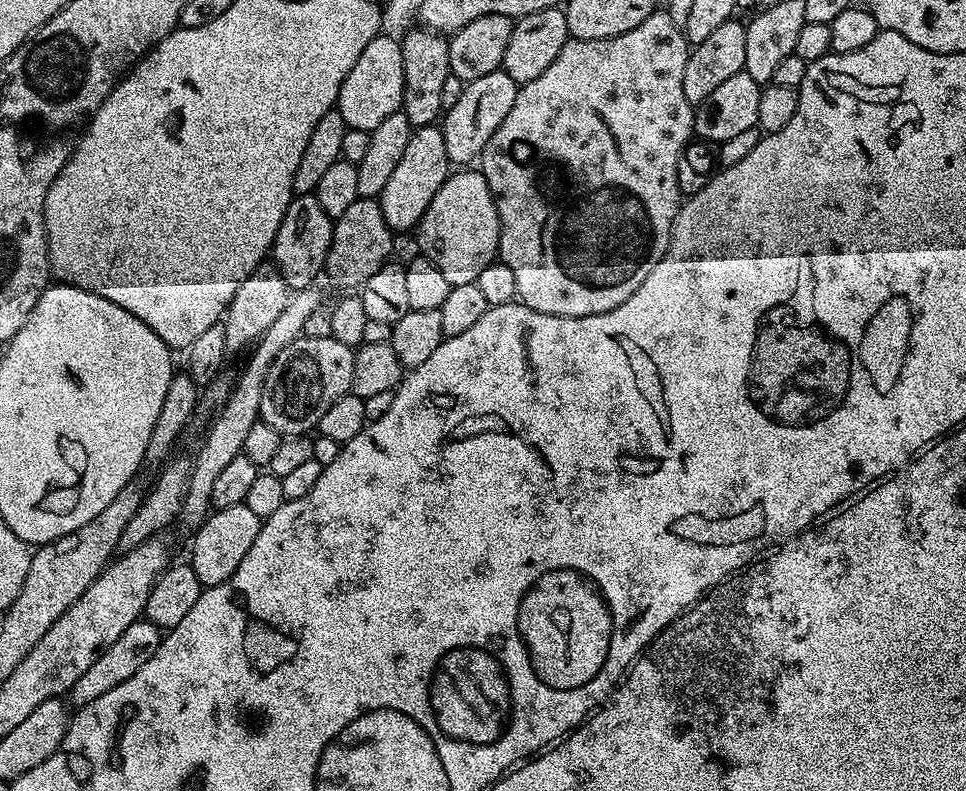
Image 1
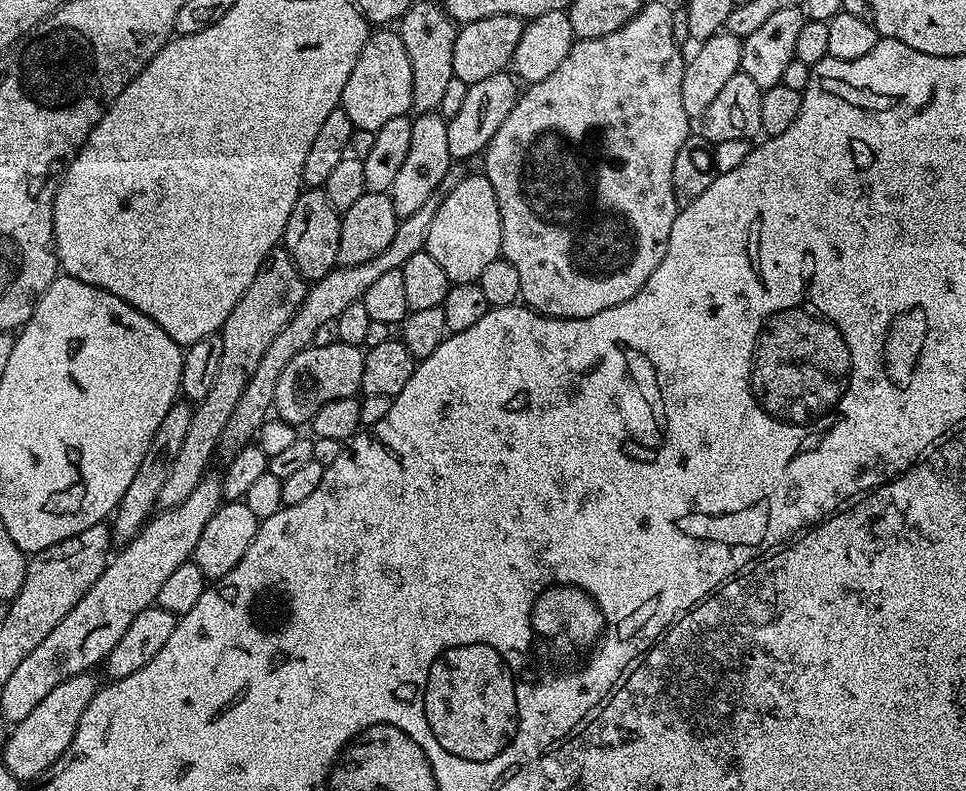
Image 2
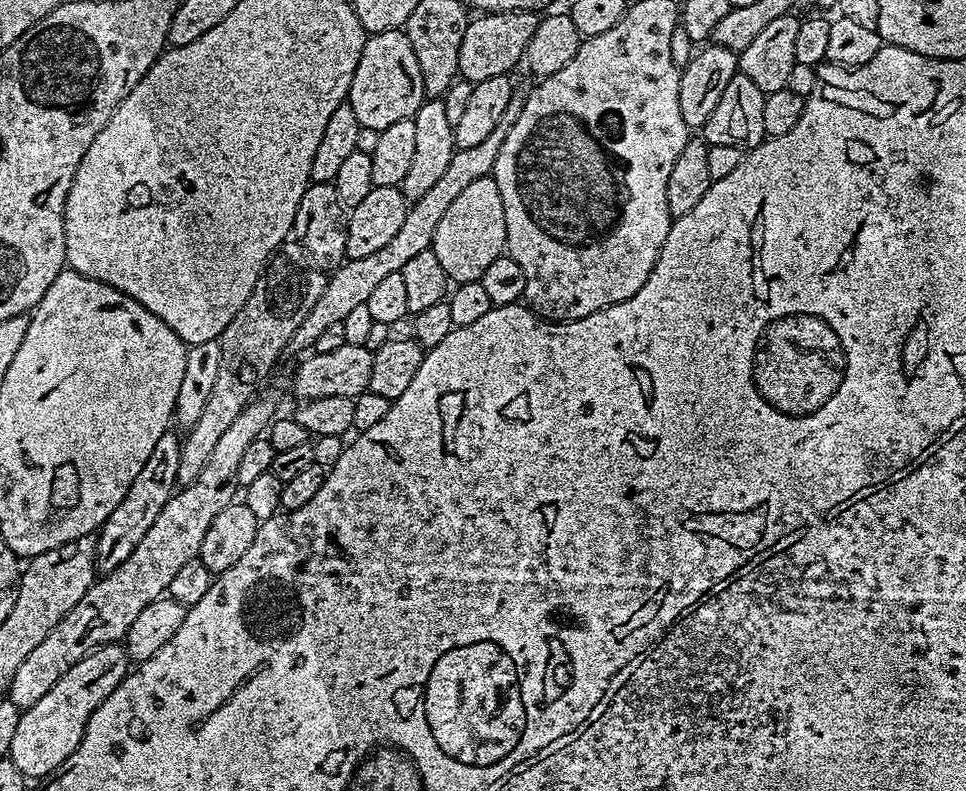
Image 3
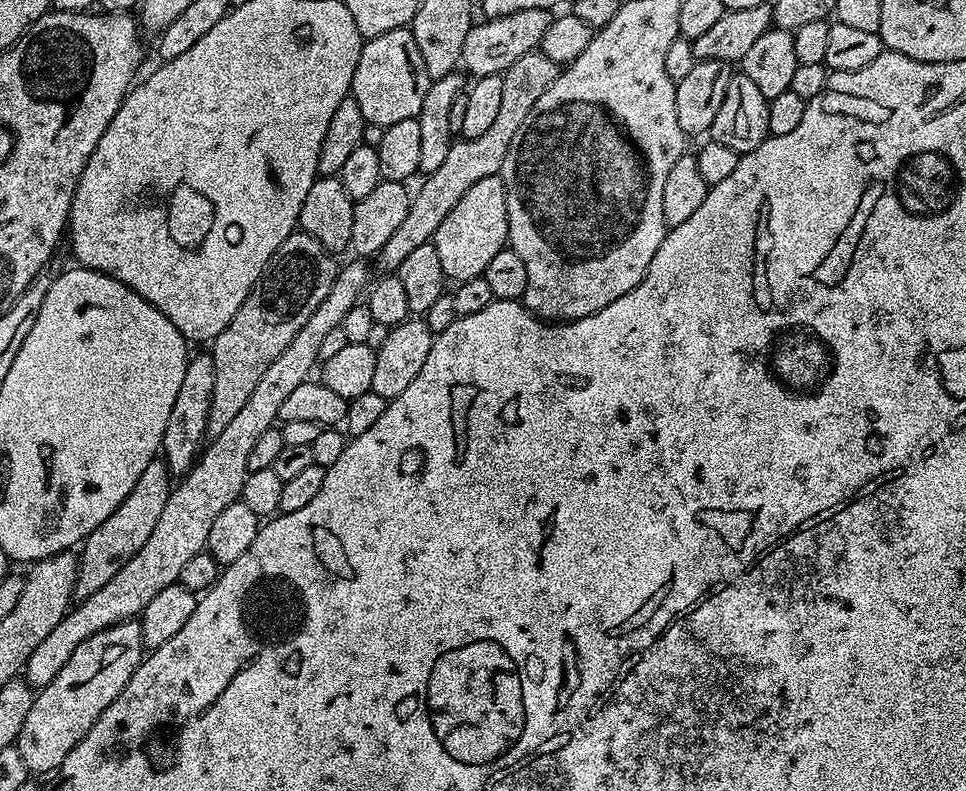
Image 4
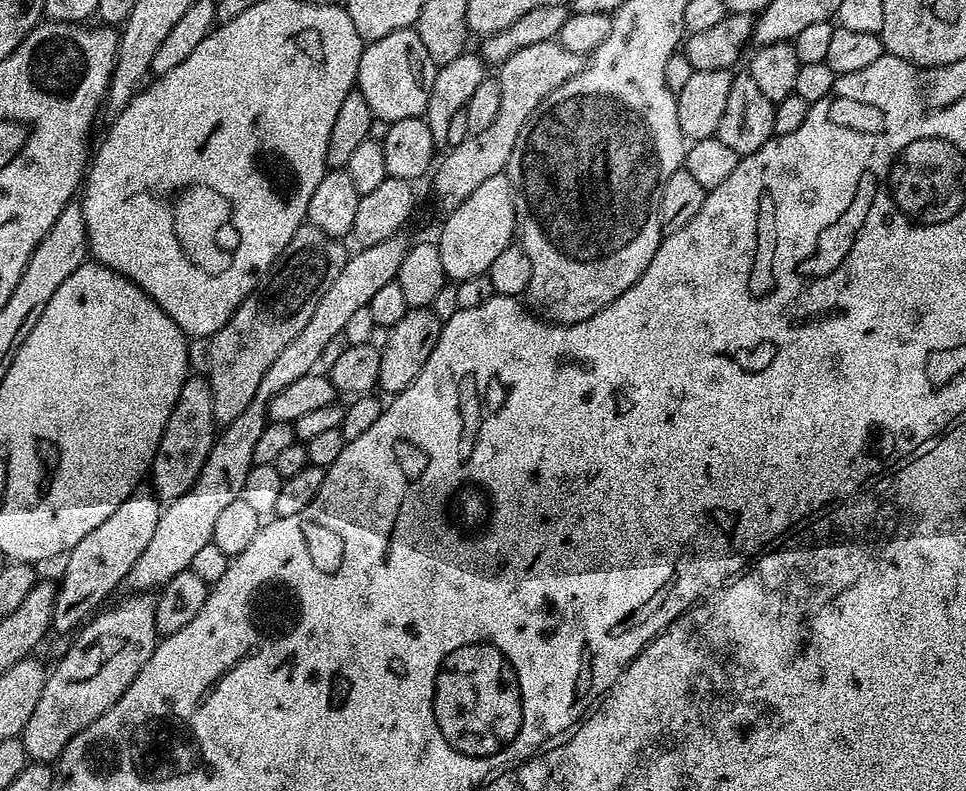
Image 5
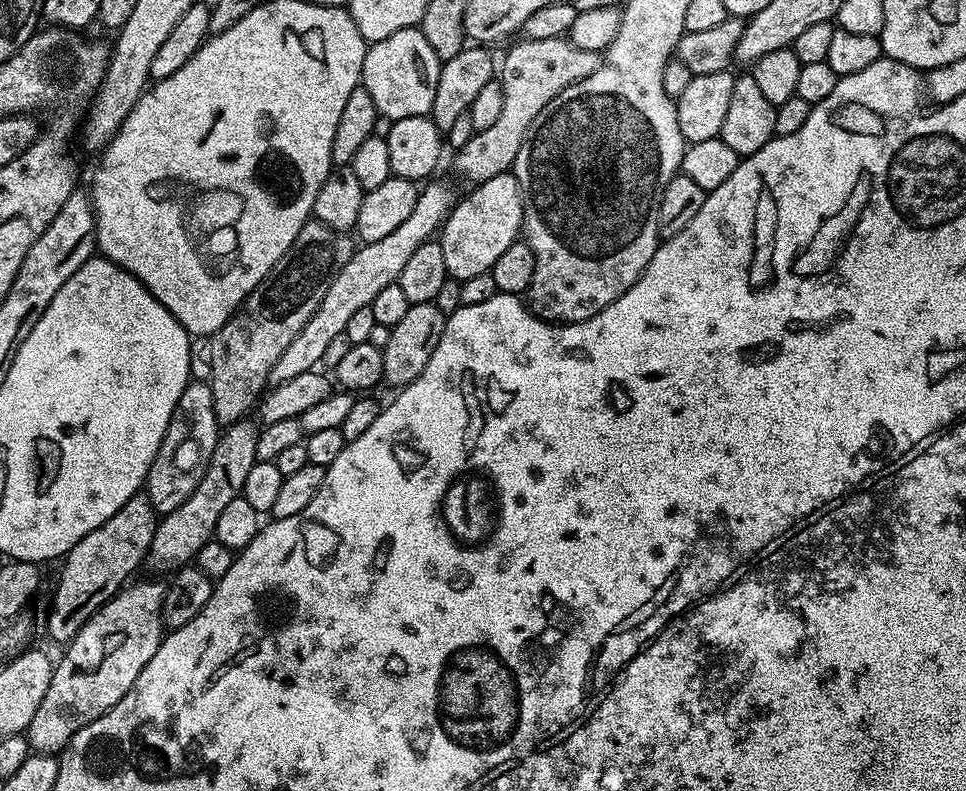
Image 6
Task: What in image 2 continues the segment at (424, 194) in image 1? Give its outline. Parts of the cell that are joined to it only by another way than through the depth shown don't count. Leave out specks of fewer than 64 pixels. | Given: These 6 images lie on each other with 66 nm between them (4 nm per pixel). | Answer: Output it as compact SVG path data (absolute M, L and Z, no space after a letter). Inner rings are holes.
M439 111L421 112L413 119L410 130L410 150L406 154L406 163L398 170L390 189L397 217L403 218L422 210L426 198L440 192L442 178L446 178L449 168L454 164L446 138L447 129L448 122Z

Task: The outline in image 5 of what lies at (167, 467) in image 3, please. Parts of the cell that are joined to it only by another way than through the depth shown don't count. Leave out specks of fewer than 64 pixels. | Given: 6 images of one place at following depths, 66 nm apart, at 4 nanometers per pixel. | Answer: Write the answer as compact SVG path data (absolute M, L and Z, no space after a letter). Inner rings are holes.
M137 490L126 498L126 502L122 502L122 506L118 506L118 510L114 510L114 514L110 514L110 518L106 518L106 522L102 522L102 526L94 526L94 530L90 530L90 534L86 534L86 538L82 538L82 542L78 542L78 546L74 546L67 552L66 559L63 561L63 563L65 562L64 577L58 580L54 614L52 615L51 631L53 633L72 631L75 633L105 603L103 600L119 584L123 585L127 581L130 566L134 566L134 562L138 562L138 558L142 558L142 550L146 550L151 536L154 535L161 507L161 501L157 500L151 491Z

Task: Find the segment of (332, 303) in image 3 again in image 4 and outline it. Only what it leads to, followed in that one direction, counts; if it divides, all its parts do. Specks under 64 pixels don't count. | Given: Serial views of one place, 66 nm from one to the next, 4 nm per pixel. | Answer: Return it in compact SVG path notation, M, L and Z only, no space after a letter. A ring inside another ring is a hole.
M542 51L531 52L514 66L510 66L502 73L504 82L502 86L502 107L498 110L498 115L494 117L492 125L483 134L478 134L478 138L457 139L450 146L450 154L446 154L442 166L438 170L427 173L423 177L424 185L420 189L415 189L410 210L406 210L406 219L402 221L402 226L394 230L394 235L390 237L390 242L382 246L382 250L374 257L377 273L396 274L399 273L403 260L412 253L418 246L426 246L435 237L438 226L442 226L442 218L458 206L458 198L474 186L482 178L500 176L504 163L506 162L506 150L510 150L510 142L514 142L514 134L522 130L522 122L526 122L526 114L534 110L534 102L546 94L546 90L562 71L561 65L554 63Z

